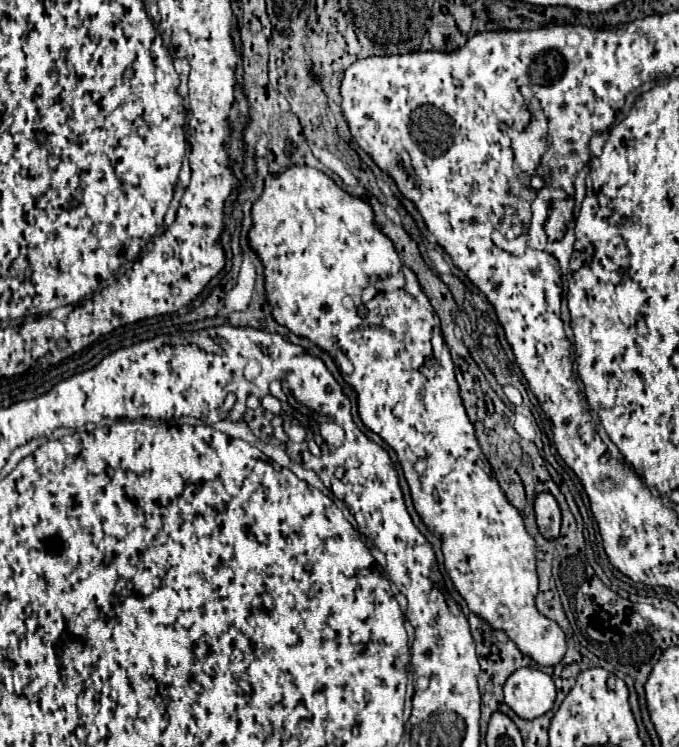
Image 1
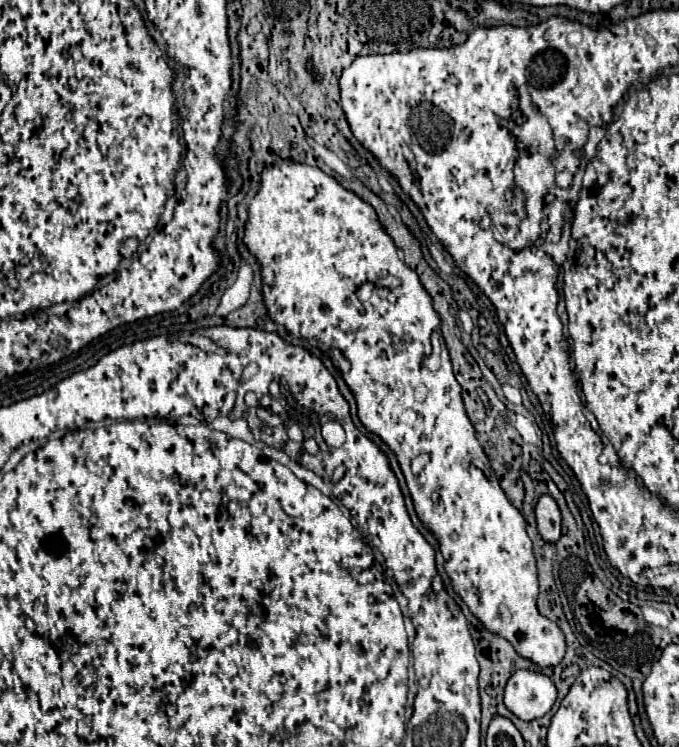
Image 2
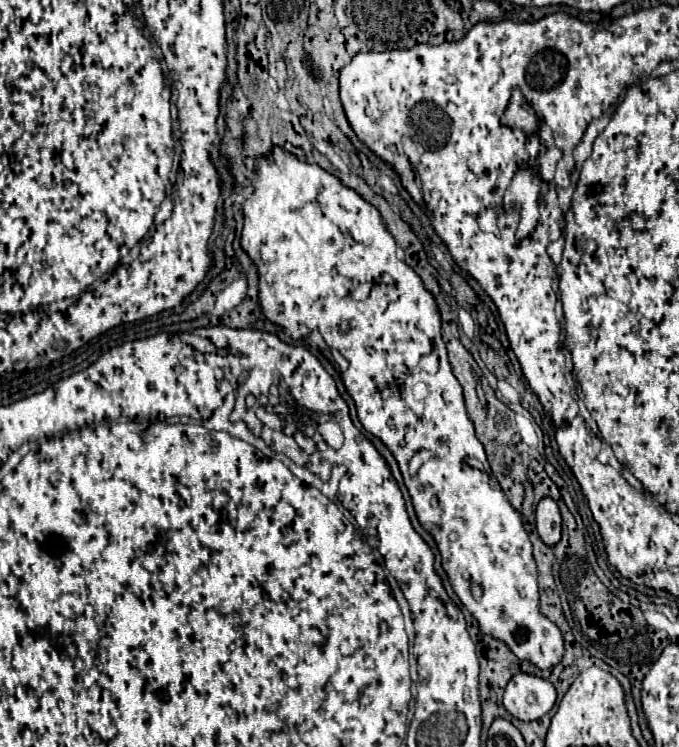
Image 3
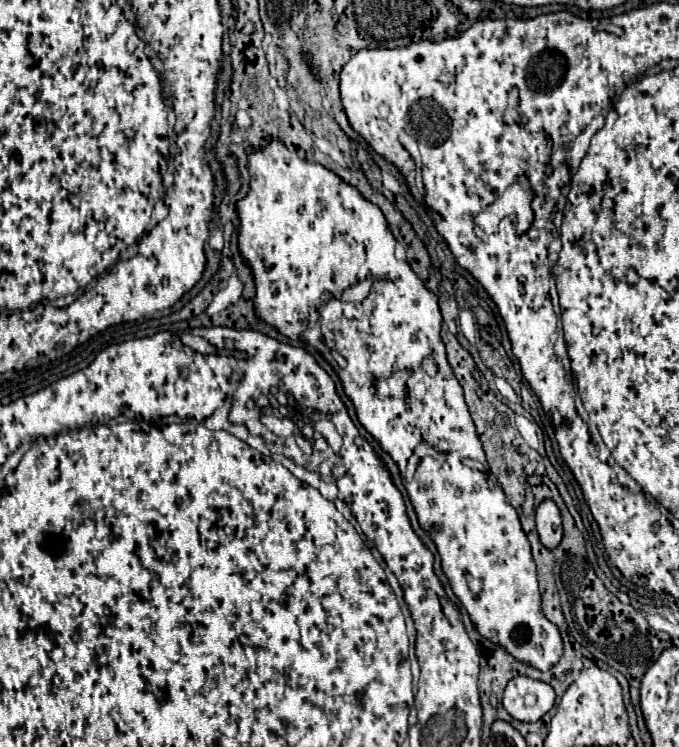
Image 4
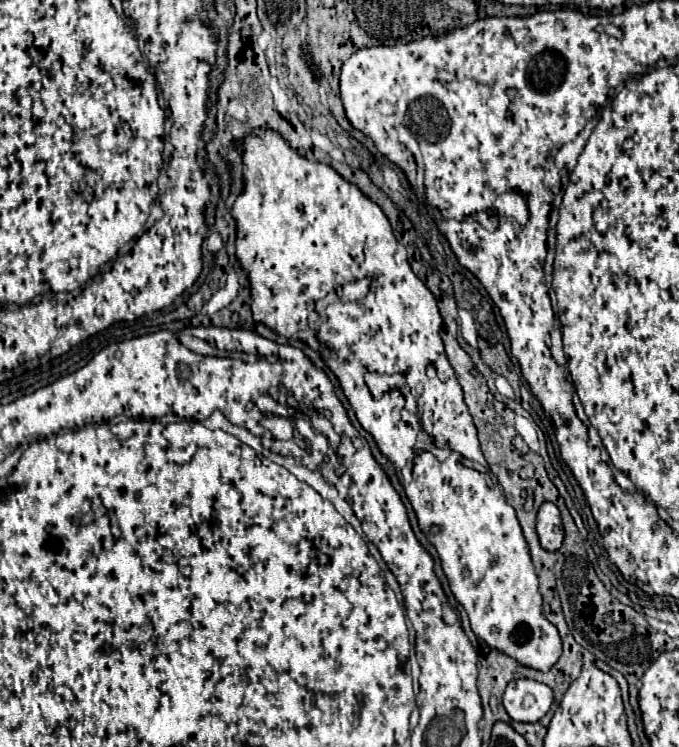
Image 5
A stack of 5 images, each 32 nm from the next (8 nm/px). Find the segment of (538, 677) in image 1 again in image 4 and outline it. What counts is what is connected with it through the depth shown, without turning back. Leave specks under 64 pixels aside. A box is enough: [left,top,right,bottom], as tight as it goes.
[504,676,554,722]

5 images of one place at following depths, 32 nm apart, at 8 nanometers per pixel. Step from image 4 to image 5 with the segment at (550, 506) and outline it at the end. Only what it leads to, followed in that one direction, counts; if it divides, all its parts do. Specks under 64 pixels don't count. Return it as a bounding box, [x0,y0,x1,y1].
[536,502,564,552]

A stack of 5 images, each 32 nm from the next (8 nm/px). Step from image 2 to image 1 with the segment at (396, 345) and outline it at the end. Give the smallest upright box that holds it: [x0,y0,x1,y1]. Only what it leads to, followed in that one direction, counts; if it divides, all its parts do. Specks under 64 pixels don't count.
[248,166,566,666]

